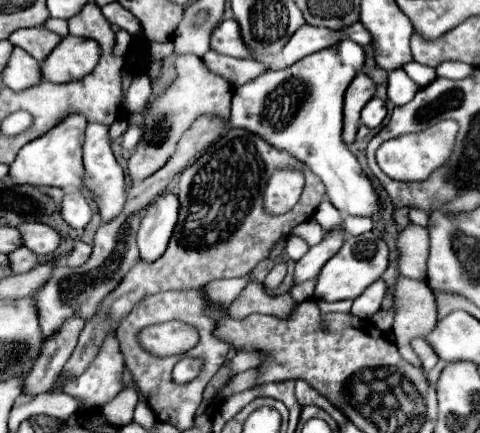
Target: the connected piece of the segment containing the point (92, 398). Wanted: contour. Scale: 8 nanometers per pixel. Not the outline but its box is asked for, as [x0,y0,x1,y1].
[64,332,124,410]

